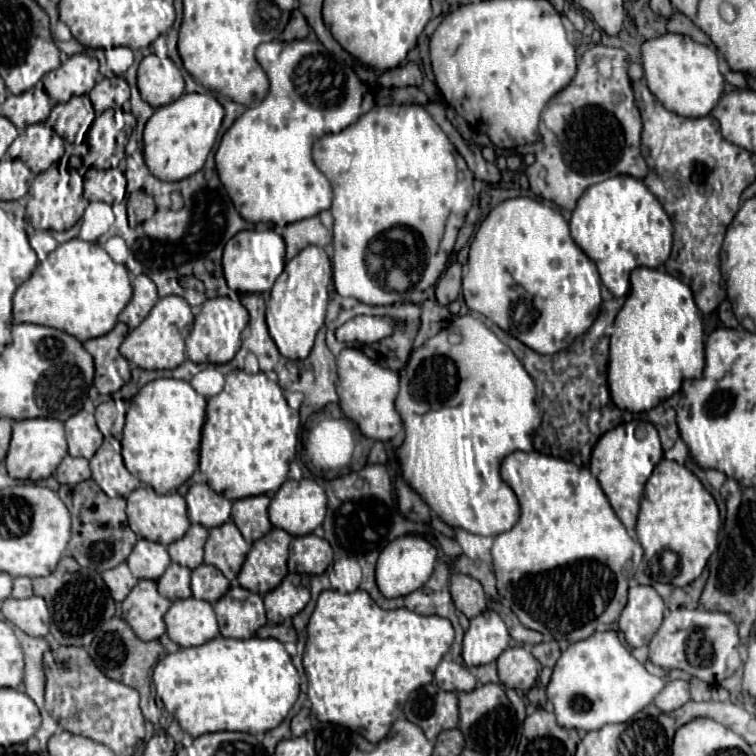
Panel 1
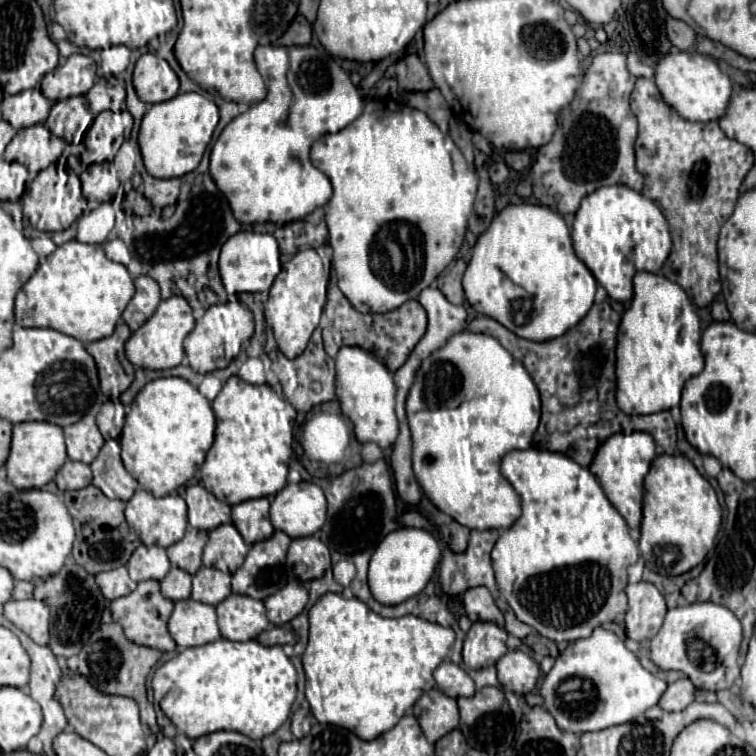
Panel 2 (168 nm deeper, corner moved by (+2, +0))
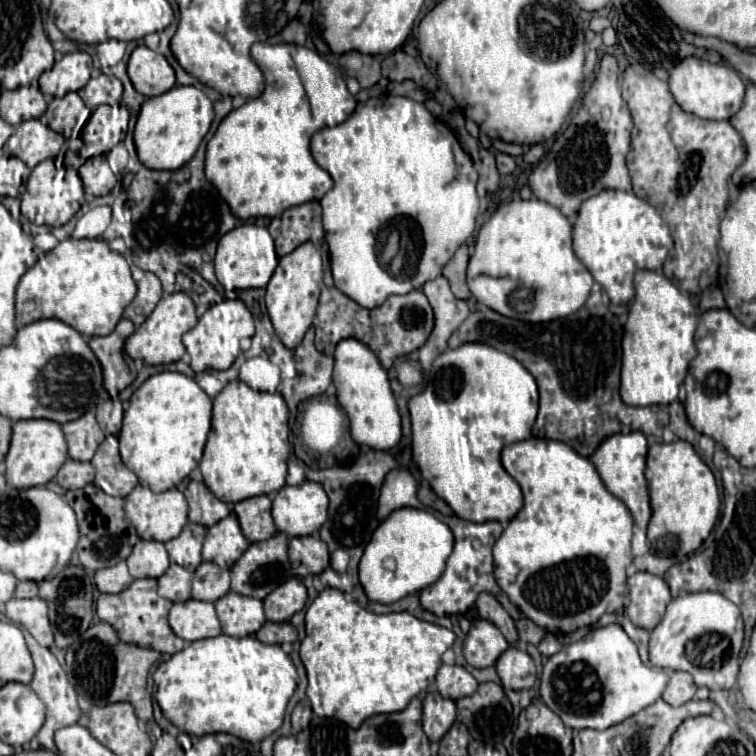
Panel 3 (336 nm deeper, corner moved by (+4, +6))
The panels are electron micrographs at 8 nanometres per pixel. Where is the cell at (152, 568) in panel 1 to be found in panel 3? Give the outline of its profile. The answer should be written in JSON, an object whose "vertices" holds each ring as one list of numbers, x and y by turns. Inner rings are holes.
{"vertices":[[139,540,127,558,127,566,133,578,159,578,169,568,165,544,157,540]]}

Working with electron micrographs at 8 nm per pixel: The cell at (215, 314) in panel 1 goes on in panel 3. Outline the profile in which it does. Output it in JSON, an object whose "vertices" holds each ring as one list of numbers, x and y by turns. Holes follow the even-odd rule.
{"vertices":[[223,300,211,306,199,318,197,326,183,336,183,344,191,356,191,368,195,372,227,370,235,362,235,358,241,354,239,342,243,338,253,338,253,334,255,334,255,324,247,306,241,300]]}

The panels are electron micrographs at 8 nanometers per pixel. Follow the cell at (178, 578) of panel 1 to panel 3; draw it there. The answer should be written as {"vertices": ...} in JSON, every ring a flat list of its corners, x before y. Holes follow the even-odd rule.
{"vertices":[[171,564,169,570,159,578,159,594,171,602,185,602,191,598,191,578,193,574,177,564]]}

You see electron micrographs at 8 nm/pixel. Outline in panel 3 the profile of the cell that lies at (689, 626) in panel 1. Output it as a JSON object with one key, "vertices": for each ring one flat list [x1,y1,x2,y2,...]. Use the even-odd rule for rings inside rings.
{"vertices":[[717,592,683,594,669,602,663,620,651,632,649,660,655,668,689,672,697,686,729,690,737,684,741,646,743,618,733,602]]}

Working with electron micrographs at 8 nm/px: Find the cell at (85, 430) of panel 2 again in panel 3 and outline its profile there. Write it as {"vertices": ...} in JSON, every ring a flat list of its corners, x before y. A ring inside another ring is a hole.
{"vertices":[[91,412,83,414,81,418,77,418,73,422,67,422,63,426,63,434,69,444,69,456,73,460,81,460,81,462,91,460,95,450,99,448,99,444,105,440,105,434,99,428,99,424]]}

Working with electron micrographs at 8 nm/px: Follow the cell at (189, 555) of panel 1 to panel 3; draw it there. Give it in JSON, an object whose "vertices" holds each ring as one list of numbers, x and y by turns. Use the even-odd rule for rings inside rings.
{"vertices":[[189,522,177,538,173,538,165,544,171,562,185,566,189,572,195,572,195,568,203,560,201,558,201,546,203,546,205,532,207,530,203,526]]}

